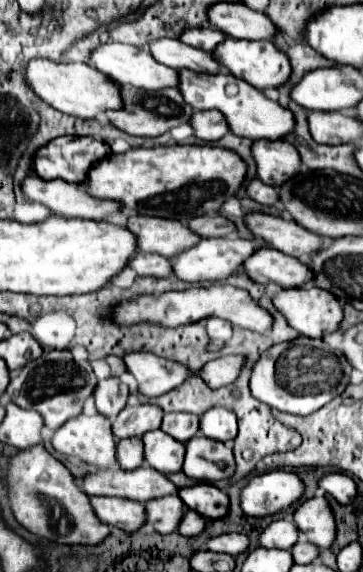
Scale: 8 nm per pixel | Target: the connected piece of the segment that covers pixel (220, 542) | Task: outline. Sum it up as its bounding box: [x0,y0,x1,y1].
[205,534,249,556]

